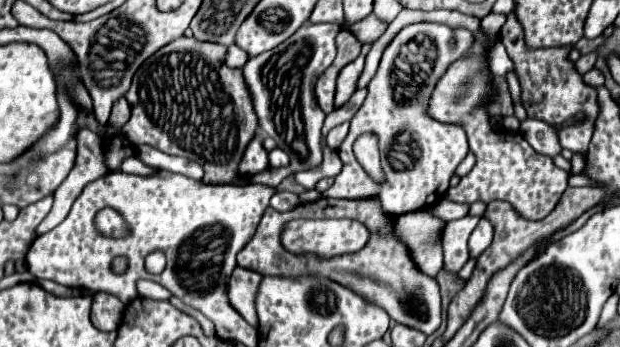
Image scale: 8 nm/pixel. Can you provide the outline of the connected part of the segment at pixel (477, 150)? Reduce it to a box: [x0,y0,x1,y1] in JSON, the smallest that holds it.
[429,41,567,219]

